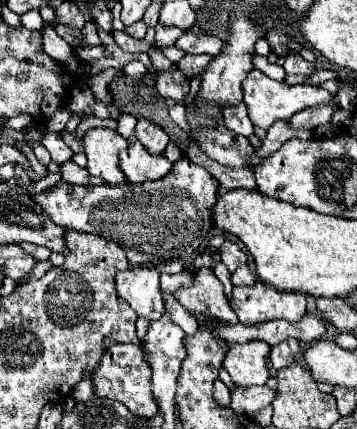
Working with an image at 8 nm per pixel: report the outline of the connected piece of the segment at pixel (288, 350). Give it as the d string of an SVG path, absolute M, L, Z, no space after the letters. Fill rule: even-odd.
M283 341L279 345L273 345L271 347L271 363L273 363L273 367L283 369L283 367L291 365L299 351L301 351L301 343L297 343L297 341Z

